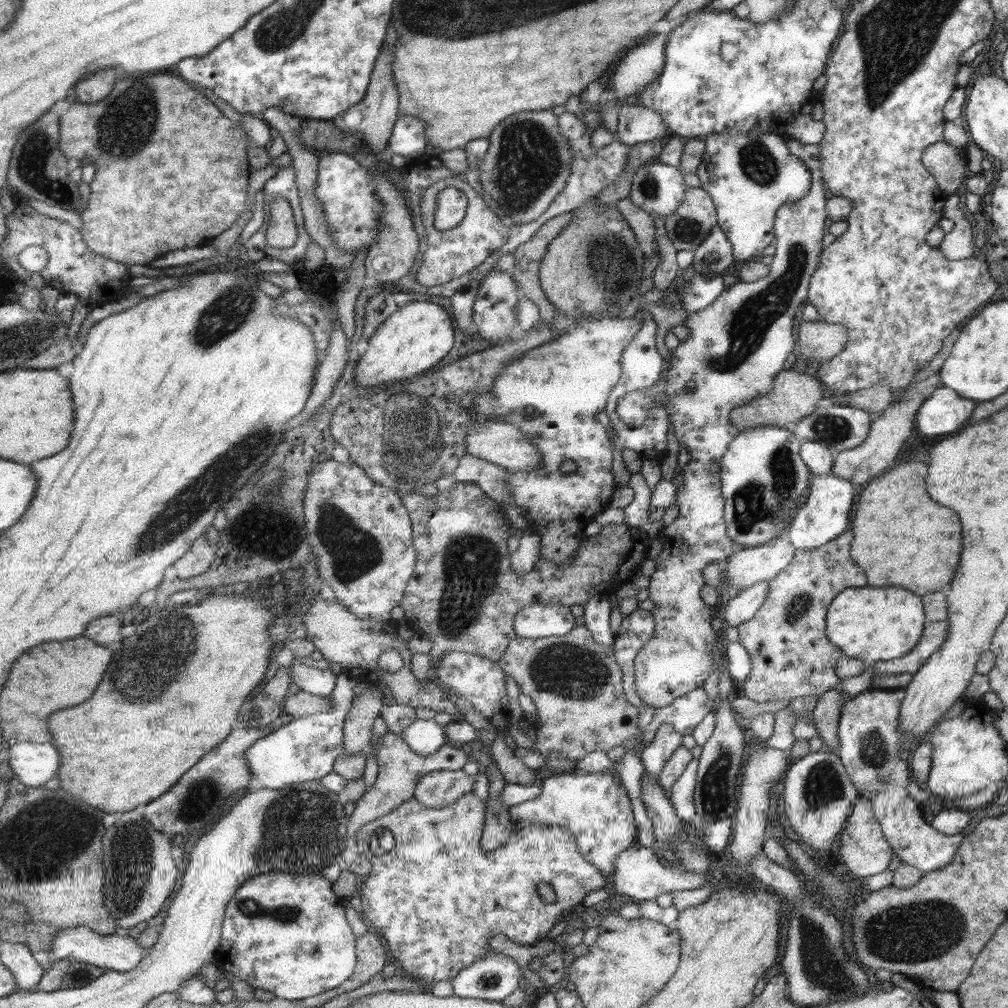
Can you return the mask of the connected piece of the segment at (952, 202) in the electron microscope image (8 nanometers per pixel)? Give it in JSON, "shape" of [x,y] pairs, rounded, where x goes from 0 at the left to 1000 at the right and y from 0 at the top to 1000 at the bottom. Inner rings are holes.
{"shape":[[[947,192],[940,193],[939,212],[936,215],[945,220],[945,227],[937,233],[932,248],[938,258],[960,258],[966,246],[963,232],[964,218],[956,208],[951,208],[951,196]]]}

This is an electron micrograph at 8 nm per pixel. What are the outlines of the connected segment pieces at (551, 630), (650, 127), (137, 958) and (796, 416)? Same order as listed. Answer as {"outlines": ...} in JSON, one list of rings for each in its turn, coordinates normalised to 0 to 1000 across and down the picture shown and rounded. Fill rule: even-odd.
{"outlines":[[[[523,598],[510,613],[511,631],[533,634],[559,631],[570,620],[564,602],[555,598]]],[[[621,102],[613,105],[612,140],[626,146],[665,134],[655,113],[645,107]]],[[[74,919],[66,923],[59,923],[51,937],[51,946],[55,952],[79,953],[92,958],[104,960],[105,963],[127,964],[137,958],[143,948],[143,942],[136,938],[134,932],[127,929],[119,929],[116,926],[110,928],[96,927],[88,919]]],[[[794,364],[775,366],[769,372],[763,390],[725,406],[724,419],[731,429],[757,423],[771,423],[784,427],[793,416],[807,409],[813,395],[814,395],[814,383],[811,377],[807,377],[807,373],[799,373],[799,369],[795,368]]]]}

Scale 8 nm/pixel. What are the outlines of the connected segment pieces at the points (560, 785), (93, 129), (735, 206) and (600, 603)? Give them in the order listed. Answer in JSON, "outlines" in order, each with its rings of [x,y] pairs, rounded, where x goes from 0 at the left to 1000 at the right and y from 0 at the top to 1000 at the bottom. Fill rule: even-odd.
{"outlines":[[[[576,763],[568,765],[553,766],[536,776],[537,787],[527,793],[514,799],[504,802],[504,812],[508,822],[515,824],[520,818],[535,817],[547,819],[557,819],[563,821],[570,829],[570,837],[577,846],[578,851],[588,859],[593,860],[600,869],[604,866],[608,869],[608,860],[610,860],[610,850],[612,847],[626,841],[633,835],[633,828],[629,811],[627,810],[626,797],[620,787],[620,781],[614,775],[608,774],[608,768],[605,765],[593,765],[590,767],[581,767]]],[[[134,71],[133,73],[121,74],[120,78],[113,85],[112,89],[110,89],[110,93],[106,95],[106,97],[102,97],[100,101],[96,101],[96,103],[82,103],[75,99],[70,106],[65,110],[63,114],[61,115],[61,151],[66,155],[66,157],[74,157],[82,159],[85,157],[90,160],[94,164],[94,173],[96,173],[96,177],[92,177],[91,181],[88,183],[89,185],[89,192],[87,194],[86,206],[84,206],[84,210],[82,210],[81,216],[81,226],[80,230],[82,232],[83,238],[87,241],[87,245],[94,251],[109,256],[109,258],[120,260],[125,264],[129,263],[147,263],[152,258],[155,258],[160,252],[166,252],[166,250],[170,250],[171,248],[180,248],[182,246],[191,246],[197,245],[201,242],[207,241],[209,238],[213,237],[215,232],[219,232],[221,228],[225,228],[235,216],[237,216],[237,212],[243,208],[243,196],[245,196],[245,192],[243,192],[243,185],[245,185],[245,173],[247,173],[247,165],[245,165],[245,151],[243,151],[243,145],[247,143],[246,139],[243,139],[243,133],[241,133],[241,129],[237,127],[236,121],[231,121],[231,119],[227,119],[227,117],[221,117],[219,115],[219,111],[213,107],[213,104],[209,102],[203,94],[200,94],[196,87],[192,86],[186,79],[180,78],[176,75],[170,74],[168,71],[162,72],[154,72],[154,73],[145,73],[144,71]]],[[[745,129],[724,134],[709,132],[697,138],[698,150],[695,163],[689,168],[694,186],[704,192],[711,206],[711,224],[719,232],[726,245],[729,262],[743,259],[747,254],[756,254],[760,244],[768,239],[768,216],[771,208],[780,201],[789,201],[804,188],[805,172],[800,162],[784,152],[779,138],[767,132]]],[[[598,589],[584,592],[578,601],[579,620],[594,641],[607,641],[609,630],[604,624],[605,599]]]]}

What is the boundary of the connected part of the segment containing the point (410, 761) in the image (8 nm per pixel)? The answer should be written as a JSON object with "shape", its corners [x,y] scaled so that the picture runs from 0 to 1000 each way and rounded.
{"shape":[[[384,724],[380,731],[374,731],[371,734],[371,740],[367,743],[364,742],[361,748],[366,748],[366,744],[371,747],[369,752],[374,757],[375,767],[370,780],[366,780],[360,786],[360,790],[352,795],[350,807],[343,813],[345,817],[344,843],[342,844],[341,852],[344,855],[344,859],[342,861],[354,869],[355,873],[362,872],[368,863],[368,854],[363,851],[364,846],[360,849],[360,845],[353,842],[356,823],[366,815],[387,808],[390,803],[394,803],[400,796],[407,794],[416,773],[421,768],[435,764],[458,764],[458,760],[466,753],[463,742],[454,741],[446,737],[440,738],[431,748],[426,748],[425,750],[411,748],[407,741],[399,734],[398,730],[388,727],[386,724]]]}

